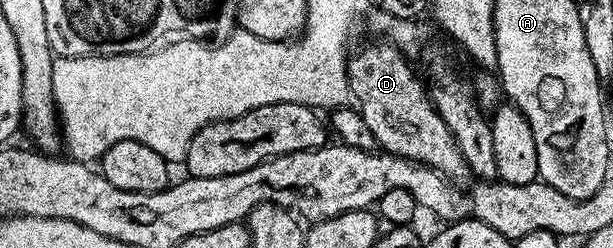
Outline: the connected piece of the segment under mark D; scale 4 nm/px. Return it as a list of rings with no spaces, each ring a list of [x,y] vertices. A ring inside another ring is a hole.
[[[380,43],[384,45],[364,45],[360,50],[353,52],[348,59],[348,91],[349,94],[354,98],[356,97],[355,104],[358,106],[362,119],[366,119],[367,125],[370,127],[370,131],[374,131],[374,139],[376,140],[377,146],[385,153],[392,153],[395,157],[405,157],[411,161],[417,161],[420,165],[428,165],[432,169],[437,169],[439,173],[442,174],[448,181],[451,181],[453,185],[457,187],[464,187],[473,180],[473,173],[470,166],[467,165],[466,159],[463,157],[462,151],[459,149],[458,143],[455,141],[454,135],[451,131],[447,129],[446,123],[443,122],[442,117],[435,109],[432,99],[429,97],[429,90],[426,88],[425,82],[420,81],[416,78],[416,73],[414,70],[408,66],[409,58],[405,54],[401,53],[395,45],[391,43]]]

